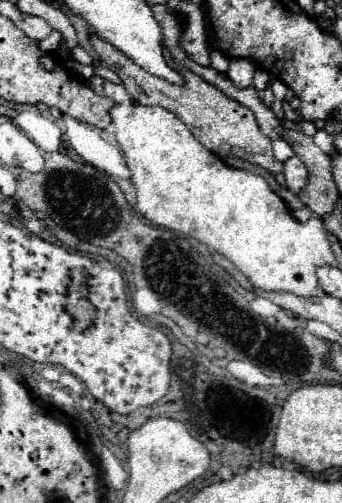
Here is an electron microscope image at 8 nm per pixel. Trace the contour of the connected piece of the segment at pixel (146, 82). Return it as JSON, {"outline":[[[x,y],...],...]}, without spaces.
{"outline":[[[92,36],[92,46],[94,50],[100,54],[100,60],[102,60],[102,66],[108,66],[110,70],[114,70],[122,84],[126,86],[126,92],[128,96],[136,102],[136,104],[156,104],[156,106],[162,106],[166,110],[172,110],[188,128],[190,132],[200,140],[200,144],[204,144],[210,152],[218,154],[220,158],[226,158],[226,156],[236,156],[236,158],[242,158],[246,162],[252,162],[252,164],[258,164],[266,170],[270,170],[272,174],[278,174],[282,172],[282,162],[278,162],[272,154],[272,140],[268,136],[264,136],[256,124],[256,118],[254,114],[238,104],[236,100],[230,100],[226,94],[222,94],[218,88],[214,88],[212,84],[206,84],[206,80],[202,80],[200,76],[196,76],[194,72],[182,68],[168,50],[164,50],[164,56],[168,60],[168,64],[182,72],[184,78],[186,78],[186,86],[176,86],[176,84],[170,84],[162,78],[156,78],[152,76],[150,72],[146,72],[144,68],[138,68],[138,64],[134,64],[130,58],[122,56],[122,52],[118,52],[112,44],[108,44],[106,40],[102,40],[100,36]]]}

